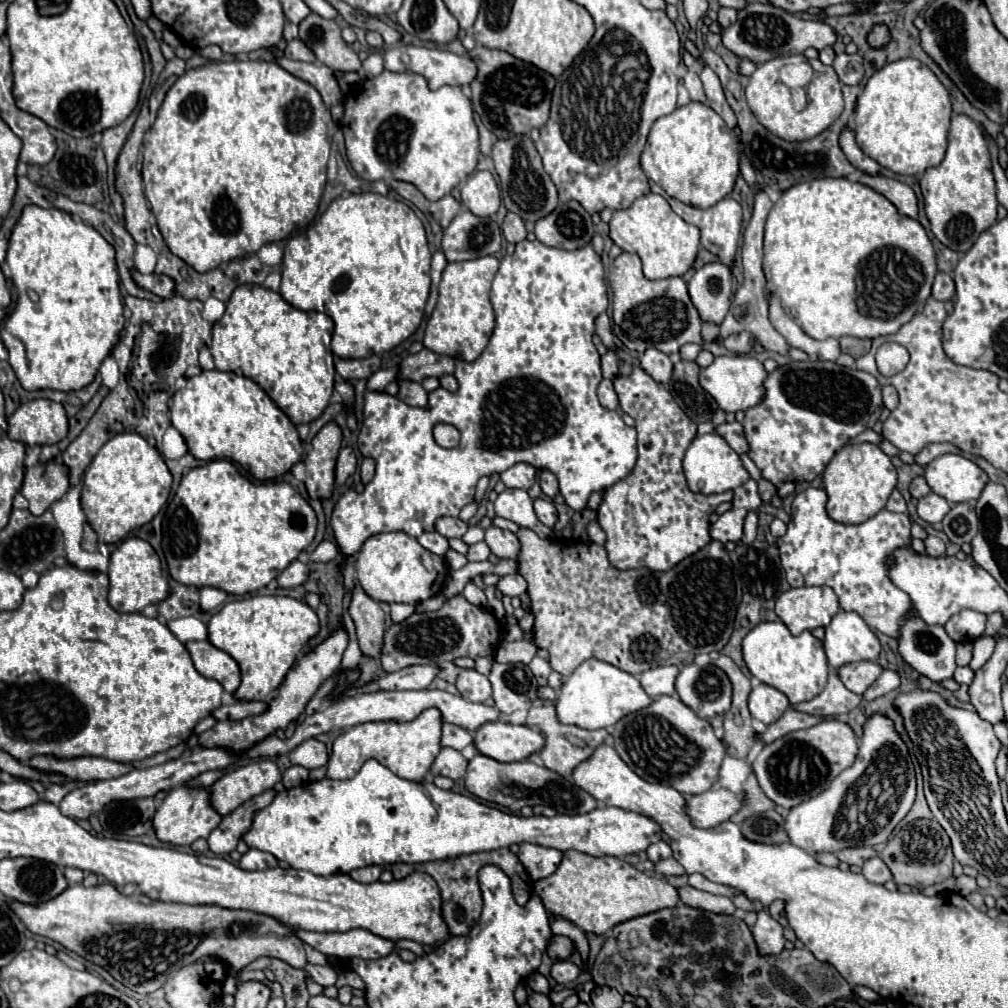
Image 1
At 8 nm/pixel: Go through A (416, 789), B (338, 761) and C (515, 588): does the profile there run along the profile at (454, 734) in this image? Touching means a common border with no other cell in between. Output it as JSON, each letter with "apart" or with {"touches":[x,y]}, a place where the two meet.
{"A":"apart","B":{"touches":[441,735]},"C":"apart"}

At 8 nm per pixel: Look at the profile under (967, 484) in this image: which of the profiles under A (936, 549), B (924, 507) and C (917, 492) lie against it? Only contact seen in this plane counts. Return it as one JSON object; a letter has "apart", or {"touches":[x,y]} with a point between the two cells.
{"A":"apart","B":{"touches":[942,497]},"C":{"touches":[927,483]}}

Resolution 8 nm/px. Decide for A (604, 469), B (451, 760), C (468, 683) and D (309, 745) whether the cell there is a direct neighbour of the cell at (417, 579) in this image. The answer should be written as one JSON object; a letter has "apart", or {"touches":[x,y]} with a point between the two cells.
{"A":{"touches":[385,532]},"B":"apart","C":"apart","D":"apart"}

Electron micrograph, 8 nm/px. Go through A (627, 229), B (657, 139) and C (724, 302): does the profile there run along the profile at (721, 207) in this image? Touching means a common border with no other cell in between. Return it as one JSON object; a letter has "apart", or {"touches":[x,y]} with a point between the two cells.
{"A":{"touches":[682,217]},"B":{"touches":[690,204]},"C":{"touches":[724,263]}}

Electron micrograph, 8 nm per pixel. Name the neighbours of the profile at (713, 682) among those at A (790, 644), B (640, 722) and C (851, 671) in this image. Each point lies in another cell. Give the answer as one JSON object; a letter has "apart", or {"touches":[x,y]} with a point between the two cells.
{"A":"apart","B":{"touches":[692,709]},"C":"apart"}

